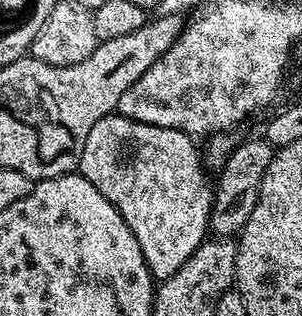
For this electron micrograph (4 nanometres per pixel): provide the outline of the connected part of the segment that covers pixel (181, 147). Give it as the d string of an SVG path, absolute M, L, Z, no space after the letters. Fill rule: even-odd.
M115 113L100 117L92 125L78 162L78 171L128 221L155 281L175 275L208 239L214 192L211 184L206 184L204 159L199 144L194 143L183 131L138 123Z

